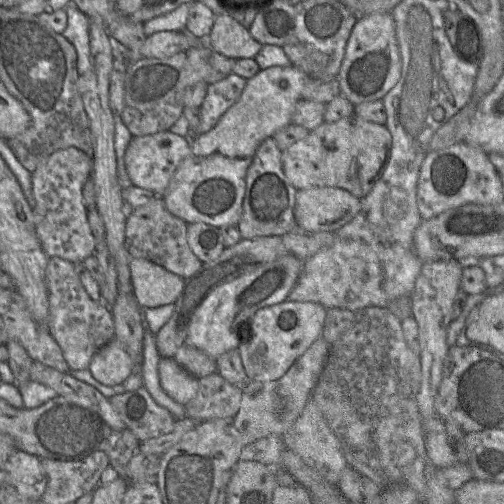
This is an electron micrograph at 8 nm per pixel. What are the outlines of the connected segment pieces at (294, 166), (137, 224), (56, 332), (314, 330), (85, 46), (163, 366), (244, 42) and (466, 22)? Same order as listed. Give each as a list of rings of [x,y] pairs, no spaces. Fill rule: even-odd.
[[[353,113],[334,123],[324,122],[304,138],[282,151],[284,174],[297,189],[333,187],[348,191],[358,199],[365,198],[383,175],[389,164],[392,151],[392,135],[386,125],[367,121]]]
[[[155,197],[147,204],[128,208],[125,223],[126,247],[130,258],[149,260],[167,271],[186,279],[201,267],[202,262],[191,251],[186,237],[187,223],[172,215],[162,197]]]
[[[49,258],[45,282],[49,302],[49,331],[71,371],[88,369],[93,355],[115,336],[111,310],[102,301],[89,297],[74,271],[73,263],[67,260]]]
[[[287,300],[259,309],[252,317],[252,321],[247,329],[243,327],[245,322],[241,322],[237,328],[242,327],[242,329],[236,333],[237,339],[240,341],[238,352],[249,381],[262,384],[282,377],[311,344],[321,336],[326,313],[327,309],[318,303]]]
[[[72,4],[65,11],[67,27],[62,35],[75,47],[77,71],[83,75],[90,66],[89,17]]]
[[[161,357],[158,375],[162,389],[179,404],[186,405],[197,394],[199,379],[185,371],[173,358]]]
[[[229,13],[217,15],[206,39],[214,52],[234,59],[255,58],[262,45]]]
[[[452,6],[451,11],[450,17],[444,19],[444,28],[454,52],[462,61],[479,63],[482,57],[483,47],[478,26],[469,16],[465,15],[457,8]]]

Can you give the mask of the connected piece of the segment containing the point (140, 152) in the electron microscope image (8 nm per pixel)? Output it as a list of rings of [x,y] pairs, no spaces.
[[[169,130],[135,136],[128,144],[124,163],[132,186],[152,191],[162,196],[182,160],[190,153],[191,139],[174,134]]]

